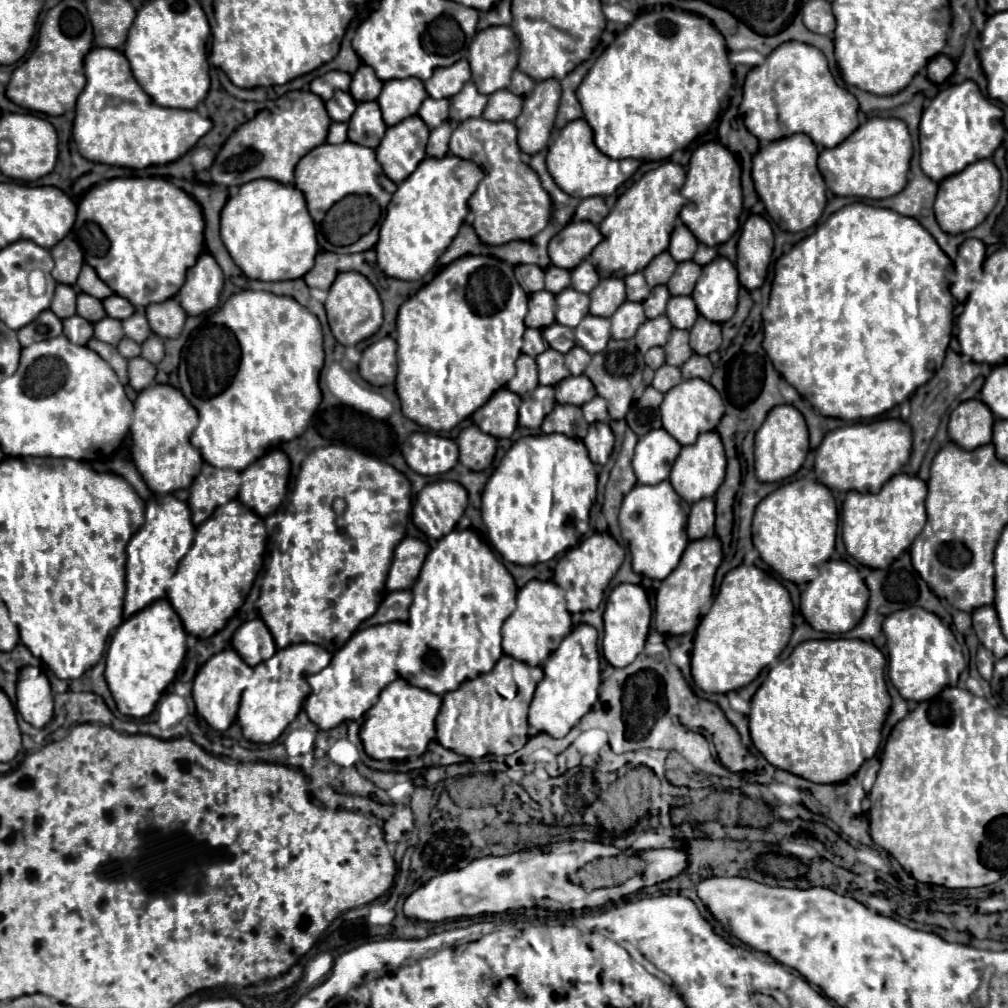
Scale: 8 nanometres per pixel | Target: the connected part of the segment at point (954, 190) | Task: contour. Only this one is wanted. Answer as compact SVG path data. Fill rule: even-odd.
M978 160L970 166L966 166L962 172L948 176L946 180L940 182L936 202L934 202L934 214L936 222L940 224L942 232L946 234L962 234L978 224L984 222L984 218L992 212L1000 196L1000 176L998 168L994 168L994 162L988 160Z

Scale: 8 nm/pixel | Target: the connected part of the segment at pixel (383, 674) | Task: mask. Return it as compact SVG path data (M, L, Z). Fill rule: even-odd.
M406 622L366 626L358 630L346 642L346 646L332 656L332 662L322 672L306 676L308 684L312 686L312 694L308 696L304 710L320 730L332 730L340 722L360 720L364 712L376 704L382 688L386 688L390 682L398 678L394 662L400 644L406 636L406 630L408 630Z

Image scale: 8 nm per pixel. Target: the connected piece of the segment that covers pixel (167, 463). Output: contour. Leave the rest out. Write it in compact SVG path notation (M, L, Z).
M154 384L140 392L134 402L132 434L132 458L156 494L170 494L180 488L188 488L202 468L200 452L190 444L190 434L198 424L198 414L190 408L190 402L178 388L166 384Z

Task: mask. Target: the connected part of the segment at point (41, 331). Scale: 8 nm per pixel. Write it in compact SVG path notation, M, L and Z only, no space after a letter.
M42 312L34 322L18 330L18 340L22 346L30 346L32 342L40 342L46 338L54 338L62 334L62 320L54 316L54 312Z

